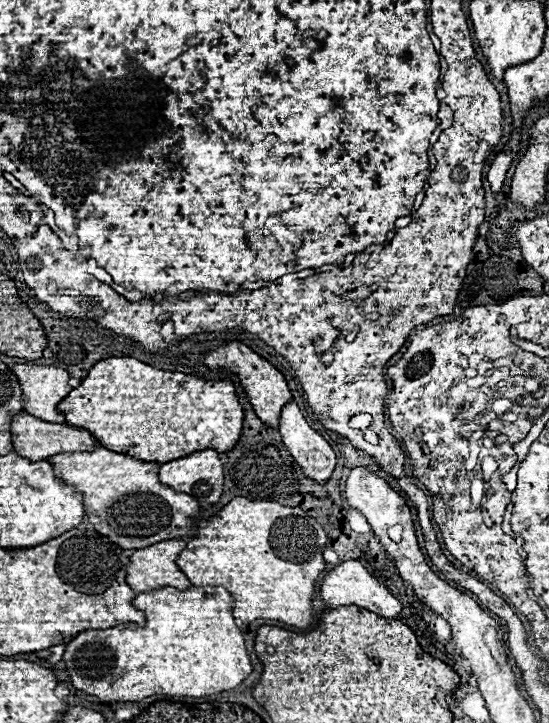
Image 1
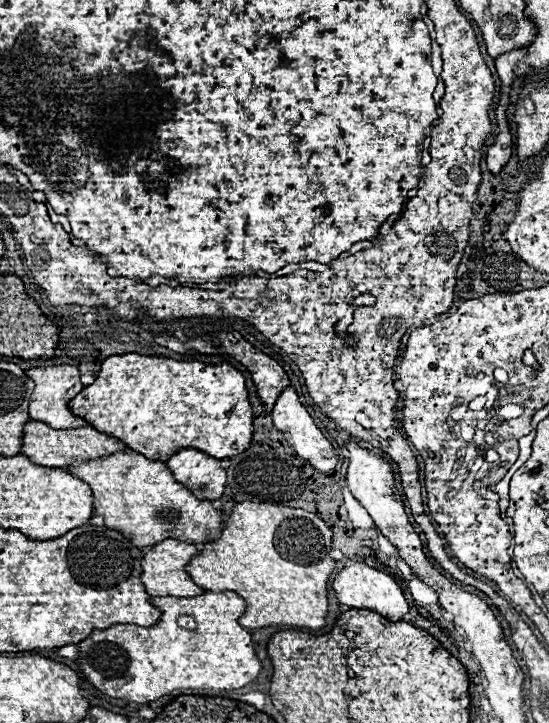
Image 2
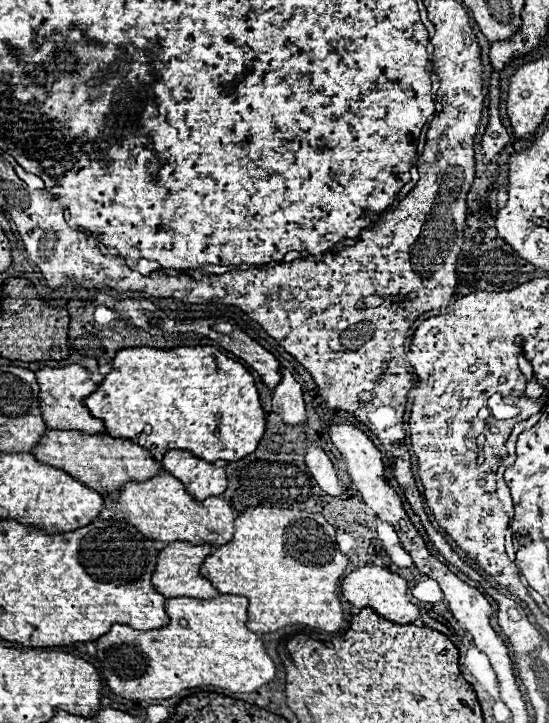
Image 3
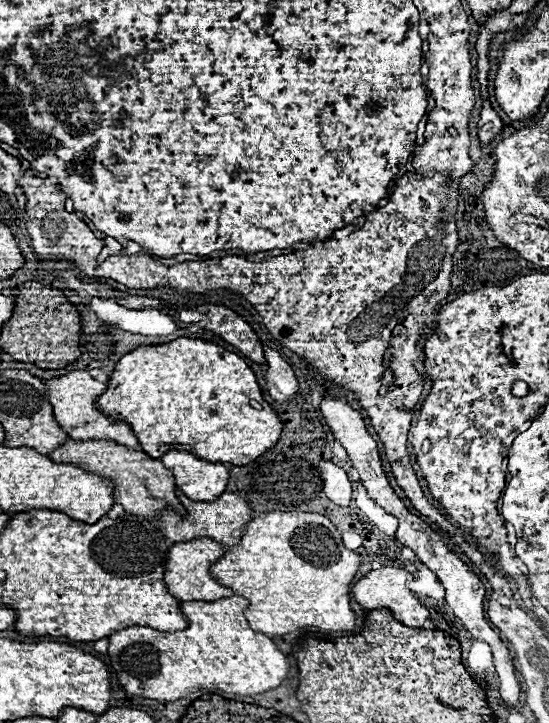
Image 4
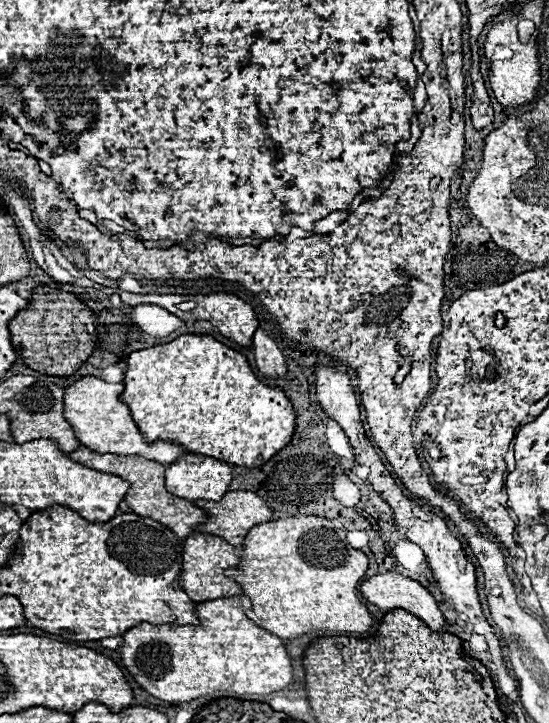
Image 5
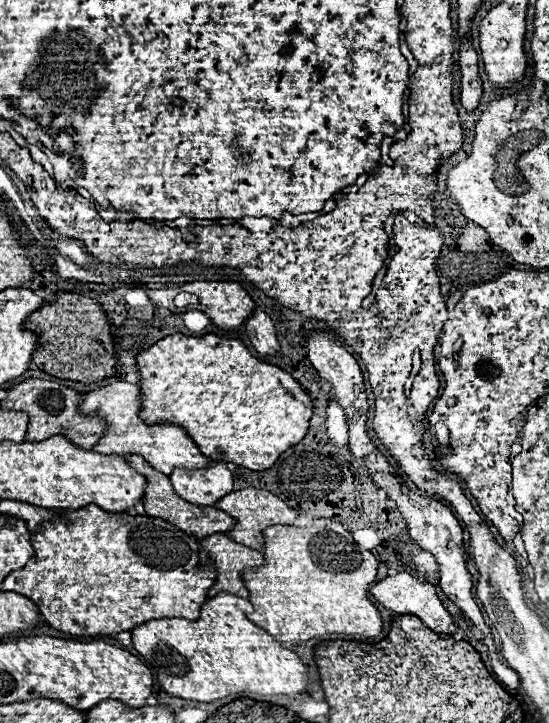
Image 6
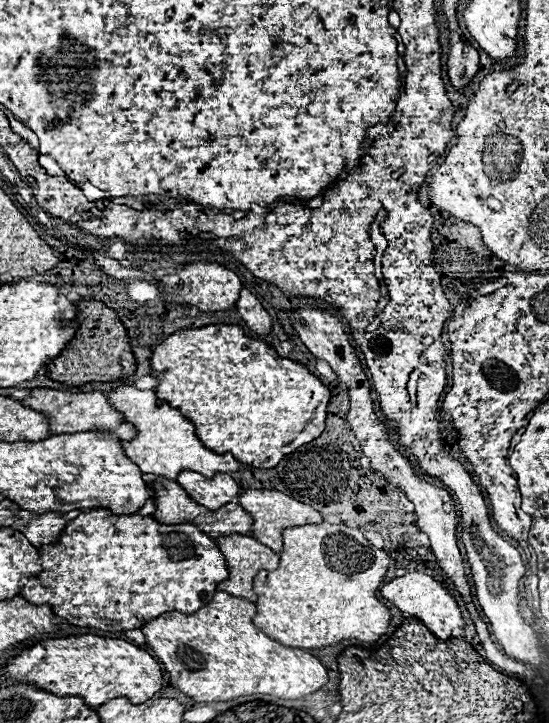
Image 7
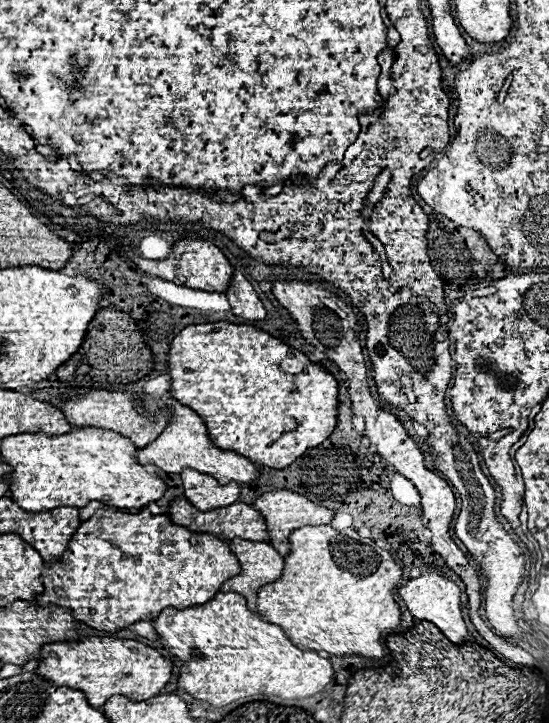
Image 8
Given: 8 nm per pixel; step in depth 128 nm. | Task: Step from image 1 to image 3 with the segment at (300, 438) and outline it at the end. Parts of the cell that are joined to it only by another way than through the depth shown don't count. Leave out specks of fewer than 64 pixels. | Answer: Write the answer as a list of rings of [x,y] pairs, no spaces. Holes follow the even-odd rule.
[[[282,368],[282,382],[272,394],[272,412],[282,416],[284,424],[304,426],[306,424],[306,406],[302,400],[302,388],[294,376]],[[310,442],[310,446],[306,448],[306,466],[308,466],[308,472],[316,478],[318,486],[326,494],[330,494],[330,496],[342,494],[342,486],[338,482],[332,460],[326,456],[326,452],[316,442]]]

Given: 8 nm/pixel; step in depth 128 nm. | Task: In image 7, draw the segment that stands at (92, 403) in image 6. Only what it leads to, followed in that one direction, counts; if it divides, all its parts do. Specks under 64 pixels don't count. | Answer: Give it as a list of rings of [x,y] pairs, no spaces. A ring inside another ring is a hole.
[[[118,386],[104,392],[108,402],[124,414],[124,420],[136,428],[136,436],[132,440],[124,440],[120,446],[126,452],[126,456],[140,466],[142,472],[176,478],[182,470],[194,470],[202,476],[214,476],[216,472],[238,472],[242,468],[240,462],[236,462],[230,454],[216,454],[208,450],[200,438],[196,436],[194,424],[186,420],[176,408],[170,408],[168,404],[158,406],[154,390],[138,390],[136,386]]]

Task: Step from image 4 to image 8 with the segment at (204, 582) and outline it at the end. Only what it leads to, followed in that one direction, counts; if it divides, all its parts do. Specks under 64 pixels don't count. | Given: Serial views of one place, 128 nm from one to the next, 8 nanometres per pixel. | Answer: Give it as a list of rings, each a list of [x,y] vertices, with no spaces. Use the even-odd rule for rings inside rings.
[[[232,538],[228,542],[232,554],[240,560],[242,572],[222,584],[222,592],[242,594],[250,610],[256,610],[256,594],[262,584],[270,584],[282,576],[284,558],[266,542],[250,542]]]

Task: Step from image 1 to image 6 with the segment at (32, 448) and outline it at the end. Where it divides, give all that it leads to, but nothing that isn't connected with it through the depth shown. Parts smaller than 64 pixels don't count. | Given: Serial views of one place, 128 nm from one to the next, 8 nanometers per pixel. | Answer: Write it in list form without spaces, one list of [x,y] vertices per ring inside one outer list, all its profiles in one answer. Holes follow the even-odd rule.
[[[122,456],[122,460],[126,460],[138,474],[142,474],[146,478],[146,492],[144,492],[144,508],[146,508],[146,514],[150,514],[152,518],[160,518],[160,520],[166,520],[170,524],[174,524],[178,530],[186,532],[188,536],[196,536],[198,540],[200,538],[206,538],[208,534],[216,534],[216,532],[226,532],[230,530],[230,526],[234,526],[234,520],[232,516],[228,516],[226,512],[222,510],[216,510],[212,506],[196,506],[196,504],[190,504],[182,498],[178,498],[178,494],[172,490],[172,484],[168,480],[168,476],[162,476],[162,472],[154,470],[142,456]]]

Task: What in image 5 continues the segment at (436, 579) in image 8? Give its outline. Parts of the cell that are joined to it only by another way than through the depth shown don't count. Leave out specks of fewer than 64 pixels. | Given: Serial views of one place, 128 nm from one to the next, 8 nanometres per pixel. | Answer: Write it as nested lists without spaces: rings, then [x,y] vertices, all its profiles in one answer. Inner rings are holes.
[[[378,572],[362,582],[360,594],[382,610],[406,610],[426,622],[432,630],[440,630],[444,616],[436,606],[432,594],[416,580],[400,572]]]

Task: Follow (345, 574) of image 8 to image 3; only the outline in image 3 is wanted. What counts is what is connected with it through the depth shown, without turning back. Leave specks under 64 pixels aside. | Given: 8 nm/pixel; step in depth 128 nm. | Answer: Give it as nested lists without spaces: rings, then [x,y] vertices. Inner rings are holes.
[[[246,508],[234,522],[234,538],[228,544],[216,546],[200,566],[200,574],[212,582],[222,594],[238,594],[250,600],[248,628],[256,634],[276,632],[292,624],[312,626],[324,632],[338,632],[344,626],[338,586],[342,582],[348,558],[336,546],[336,530],[322,514],[286,508]]]

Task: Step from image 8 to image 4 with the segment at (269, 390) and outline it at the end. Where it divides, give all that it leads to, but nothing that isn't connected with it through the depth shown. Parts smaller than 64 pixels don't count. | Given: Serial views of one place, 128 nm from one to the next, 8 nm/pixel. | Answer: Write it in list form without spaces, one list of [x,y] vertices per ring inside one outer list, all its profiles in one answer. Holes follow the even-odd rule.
[[[178,338],[156,346],[138,346],[124,354],[110,374],[108,390],[96,400],[96,406],[116,420],[126,420],[132,434],[152,458],[182,448],[208,462],[248,464],[274,446],[282,432],[280,418],[268,402],[262,400],[256,376],[246,362],[222,346],[190,338]]]

